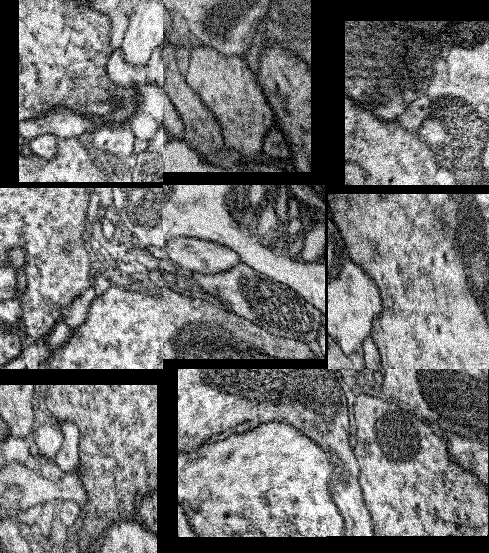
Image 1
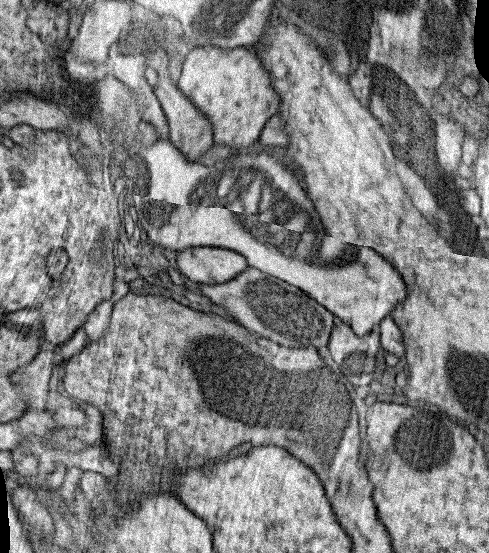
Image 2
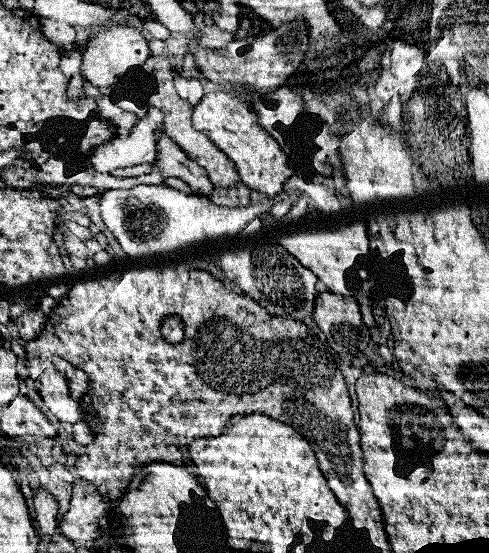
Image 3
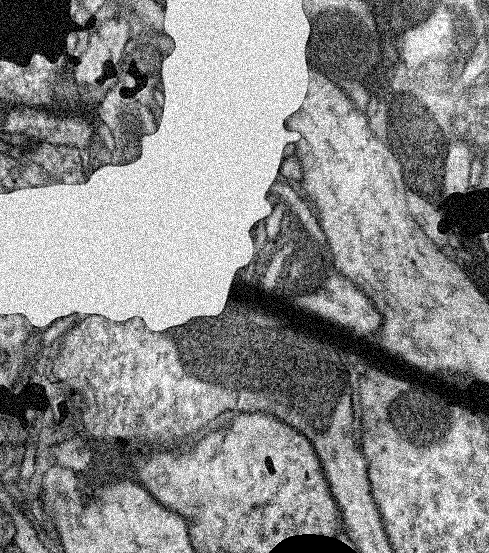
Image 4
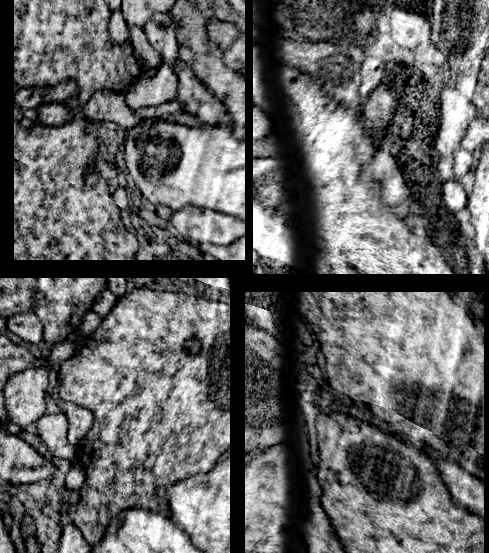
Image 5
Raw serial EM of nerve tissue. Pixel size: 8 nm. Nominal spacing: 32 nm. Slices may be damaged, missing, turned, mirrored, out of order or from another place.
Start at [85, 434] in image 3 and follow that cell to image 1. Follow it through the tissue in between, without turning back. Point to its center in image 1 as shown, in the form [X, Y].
[69, 513]

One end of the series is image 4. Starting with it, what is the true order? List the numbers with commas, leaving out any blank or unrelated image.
4, 2, 1, 5, 3

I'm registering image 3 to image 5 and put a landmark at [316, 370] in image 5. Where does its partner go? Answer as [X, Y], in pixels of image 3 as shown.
[385, 352]

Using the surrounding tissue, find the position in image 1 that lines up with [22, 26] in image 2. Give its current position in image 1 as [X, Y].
[65, 41]

